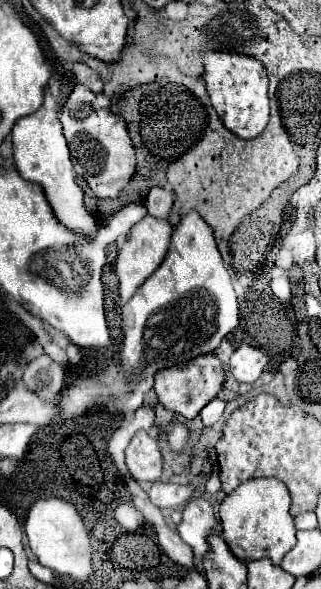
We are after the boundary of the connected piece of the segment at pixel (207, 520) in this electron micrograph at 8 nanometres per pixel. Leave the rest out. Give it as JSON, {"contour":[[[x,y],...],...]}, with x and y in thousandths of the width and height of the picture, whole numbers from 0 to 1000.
{"contour":[[[595,844],[570,864],[570,881],[551,891],[558,912],[601,929],[614,949],[645,942],[645,919],[639,912],[670,905],[676,881],[664,874],[664,861],[632,844]]]}

